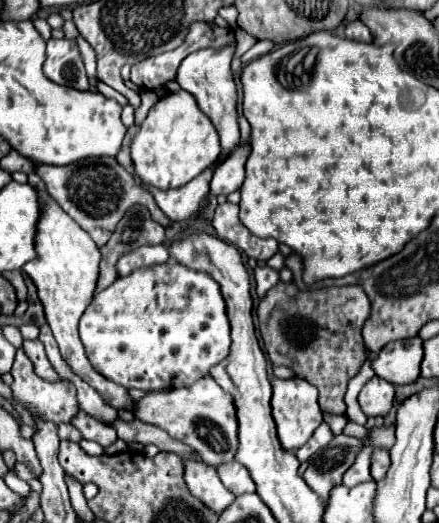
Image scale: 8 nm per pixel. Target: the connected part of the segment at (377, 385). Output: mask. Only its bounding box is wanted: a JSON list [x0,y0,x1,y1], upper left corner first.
[359,376,395,416]

